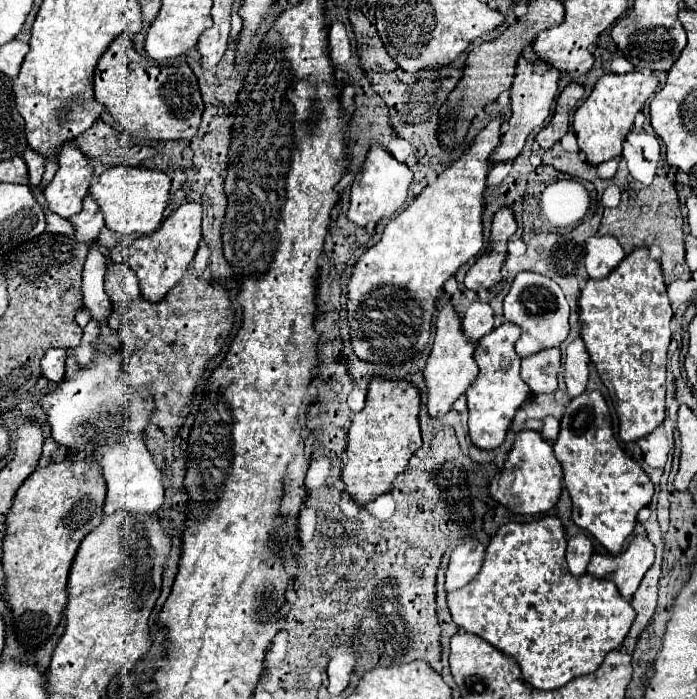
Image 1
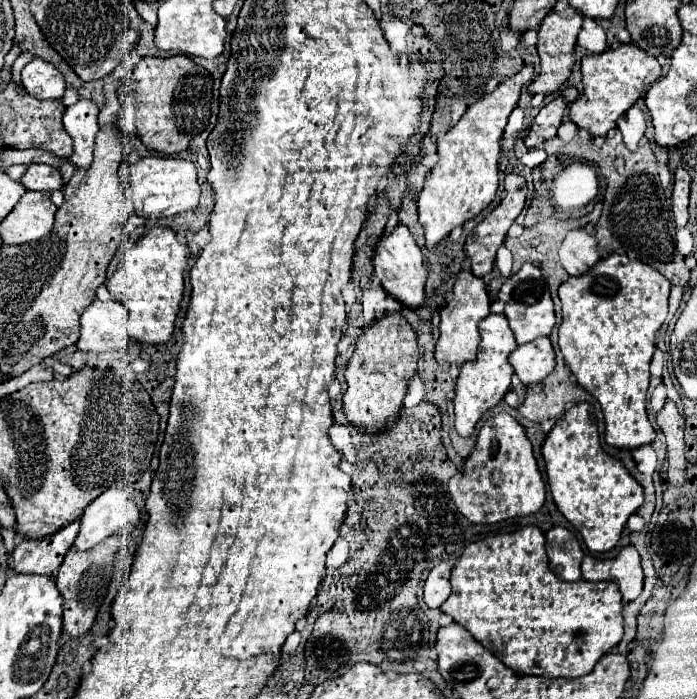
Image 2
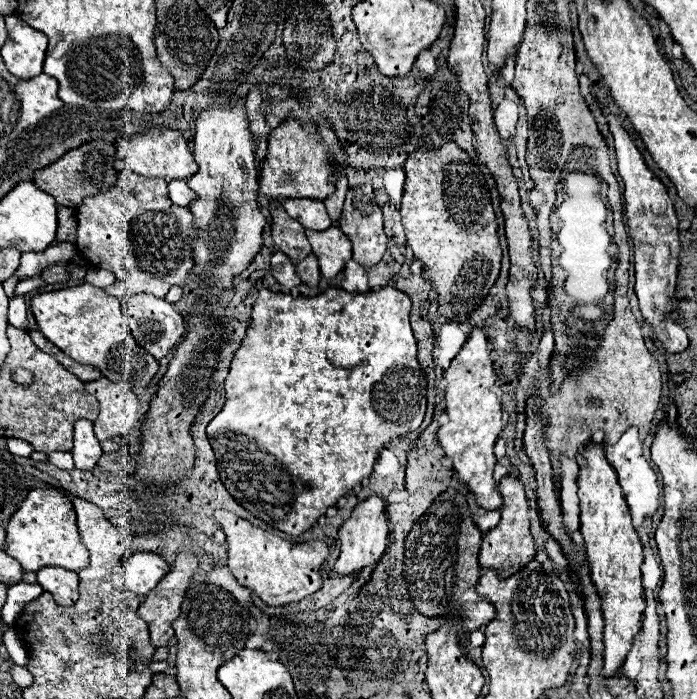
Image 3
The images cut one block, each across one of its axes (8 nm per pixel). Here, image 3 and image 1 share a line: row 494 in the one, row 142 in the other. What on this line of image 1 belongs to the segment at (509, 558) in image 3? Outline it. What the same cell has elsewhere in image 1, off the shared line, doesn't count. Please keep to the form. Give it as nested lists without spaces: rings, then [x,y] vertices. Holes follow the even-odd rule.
[[[532,44],[526,46],[518,58],[516,64],[516,76],[512,82],[512,90],[510,90],[510,102],[512,102],[512,116],[508,120],[508,132],[502,136],[500,146],[492,152],[490,162],[498,164],[498,162],[508,162],[518,158],[518,154],[524,148],[524,142],[530,134],[530,130],[542,126],[546,122],[546,118],[550,116],[550,106],[554,102],[554,94],[558,90],[558,80],[560,80],[560,72],[552,66],[546,66],[544,62],[540,62],[532,50]]]

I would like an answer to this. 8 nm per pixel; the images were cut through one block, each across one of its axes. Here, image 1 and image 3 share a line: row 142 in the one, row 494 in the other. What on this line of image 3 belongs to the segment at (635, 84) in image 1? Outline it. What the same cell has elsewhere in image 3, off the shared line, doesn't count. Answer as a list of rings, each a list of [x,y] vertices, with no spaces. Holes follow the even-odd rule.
[[[588,444],[584,448],[586,468],[578,476],[578,496],[580,496],[580,532],[586,546],[590,578],[602,598],[604,614],[604,676],[612,678],[624,664],[634,636],[640,630],[640,618],[646,608],[644,588],[642,588],[642,544],[636,530],[632,528],[632,518],[628,504],[622,496],[618,478],[604,458],[602,446]]]

